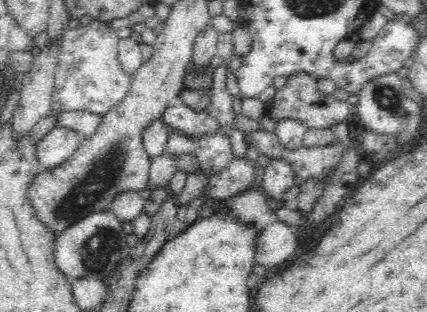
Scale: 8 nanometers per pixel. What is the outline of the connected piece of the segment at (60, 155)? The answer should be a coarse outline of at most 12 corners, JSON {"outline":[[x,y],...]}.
{"outline":[[54,127],[36,143],[41,168],[63,164],[83,136]]}

